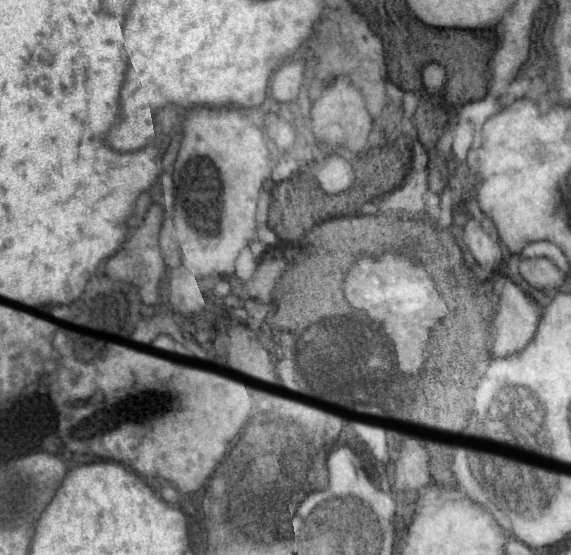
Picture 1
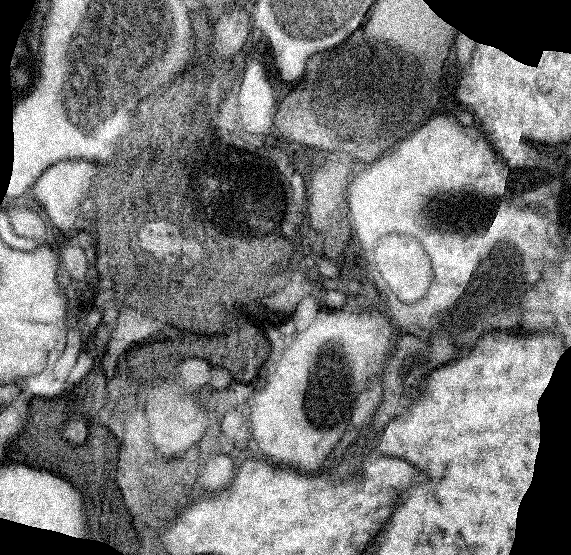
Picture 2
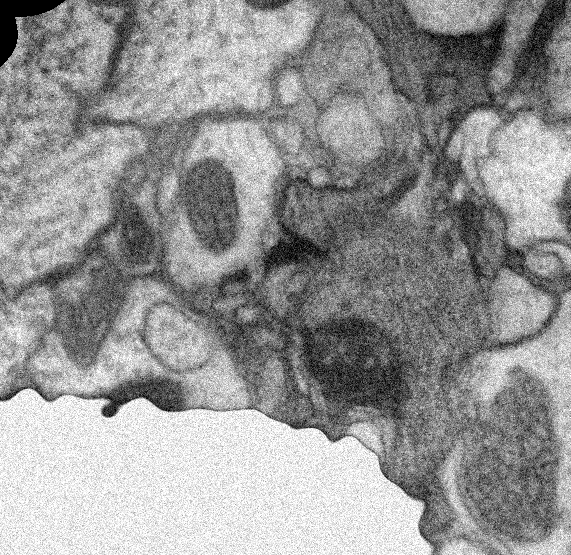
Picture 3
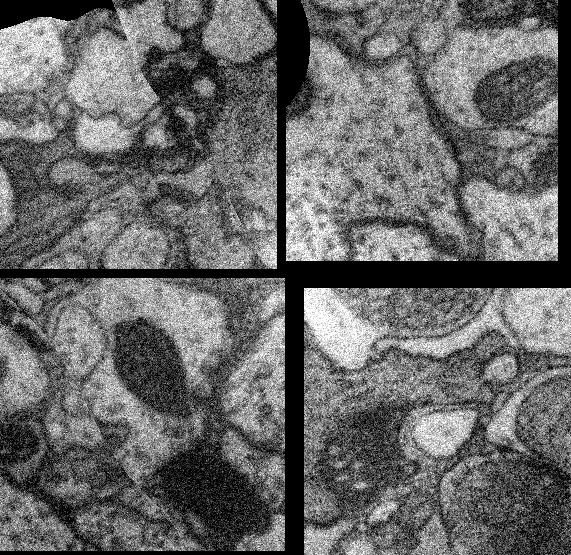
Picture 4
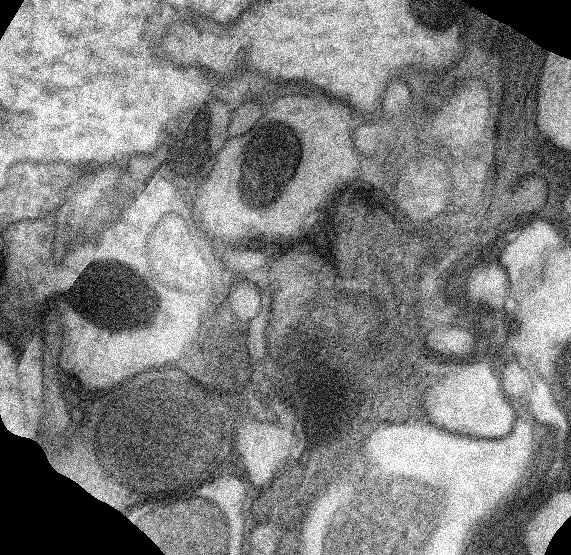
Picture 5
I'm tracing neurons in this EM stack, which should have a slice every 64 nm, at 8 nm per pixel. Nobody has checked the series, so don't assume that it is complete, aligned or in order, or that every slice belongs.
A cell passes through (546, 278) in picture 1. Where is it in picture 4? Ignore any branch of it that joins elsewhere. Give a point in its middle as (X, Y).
(190, 8)

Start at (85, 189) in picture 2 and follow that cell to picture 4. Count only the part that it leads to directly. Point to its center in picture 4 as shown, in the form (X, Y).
(239, 29)

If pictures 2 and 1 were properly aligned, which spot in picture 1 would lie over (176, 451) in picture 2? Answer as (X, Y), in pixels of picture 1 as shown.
(330, 90)

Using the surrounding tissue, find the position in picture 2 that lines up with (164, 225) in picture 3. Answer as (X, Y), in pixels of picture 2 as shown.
(381, 378)

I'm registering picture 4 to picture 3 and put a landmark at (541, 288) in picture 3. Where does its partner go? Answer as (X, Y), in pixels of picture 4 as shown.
(214, 2)

